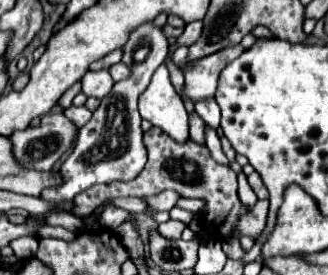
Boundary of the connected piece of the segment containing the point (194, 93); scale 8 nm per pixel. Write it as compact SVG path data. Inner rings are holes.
M240 45L226 47L214 55L208 55L206 59L196 59L196 63L188 63L188 47L178 47L172 55L172 61L176 65L180 65L184 79L186 79L184 89L182 89L182 97L190 99L192 103L212 99L214 91L216 91L218 73L230 61L234 61L242 51L244 49Z

